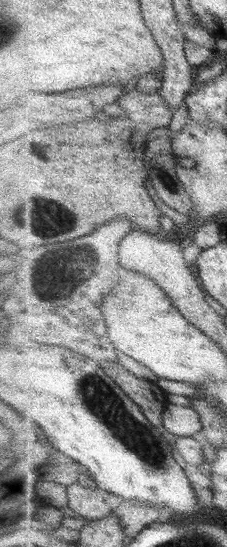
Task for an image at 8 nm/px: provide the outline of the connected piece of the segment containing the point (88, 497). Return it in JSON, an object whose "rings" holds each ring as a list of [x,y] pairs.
{"rings":[[[76,482],[69,486],[70,507],[87,520],[100,520],[112,514],[116,507],[110,501],[107,491],[92,489]]]}

